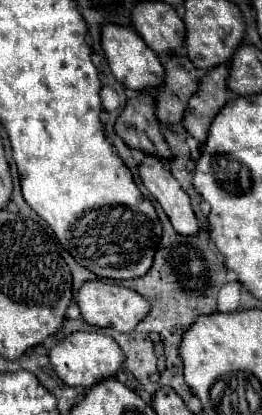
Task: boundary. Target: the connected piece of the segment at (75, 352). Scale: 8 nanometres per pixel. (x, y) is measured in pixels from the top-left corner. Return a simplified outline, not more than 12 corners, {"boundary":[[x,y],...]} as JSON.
{"boundary":[[62,335],[48,359],[66,385],[116,375],[124,361],[112,337]]}

